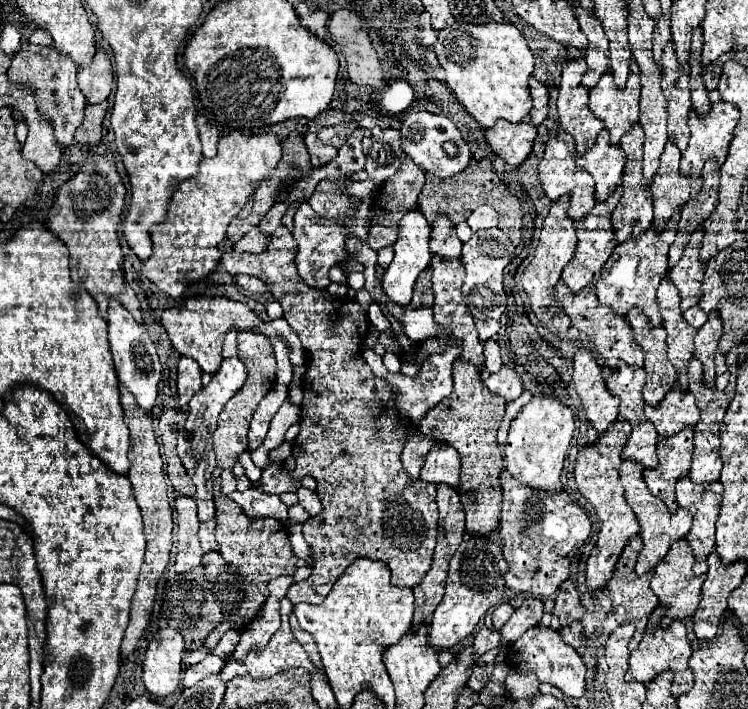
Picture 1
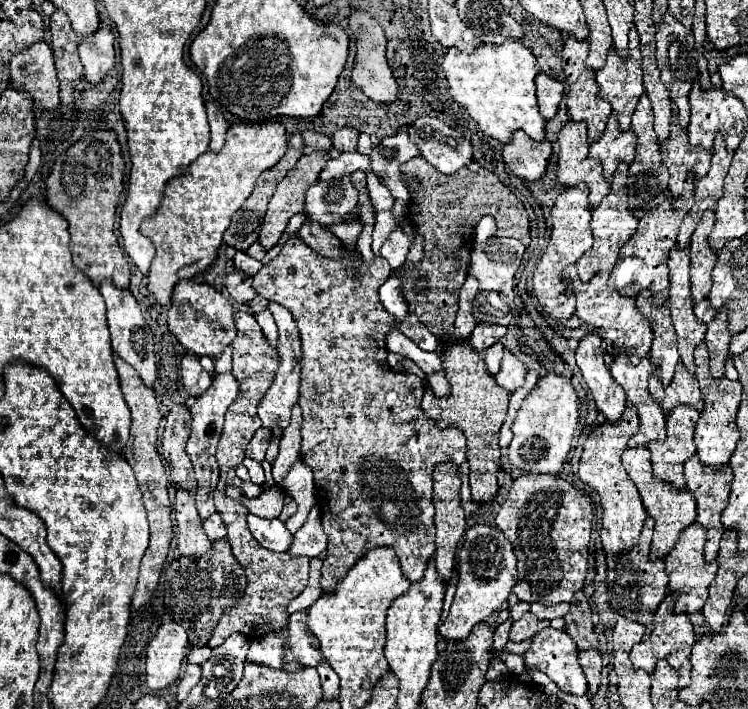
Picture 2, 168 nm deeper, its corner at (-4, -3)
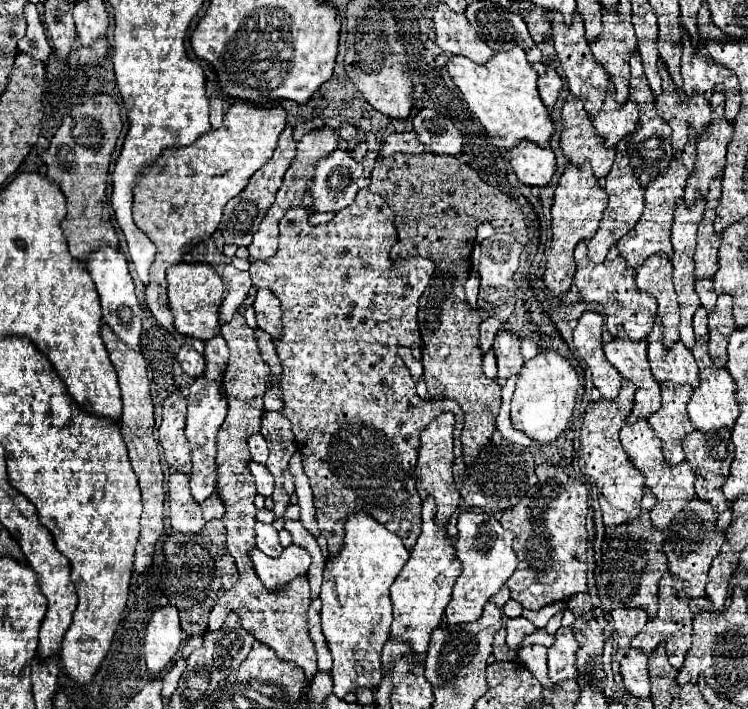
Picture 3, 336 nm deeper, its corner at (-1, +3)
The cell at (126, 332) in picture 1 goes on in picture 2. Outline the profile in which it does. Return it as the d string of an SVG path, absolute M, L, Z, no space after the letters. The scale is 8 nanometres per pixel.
M110 278L102 280L100 284L100 294L104 296L106 302L106 316L108 316L108 328L112 336L112 350L124 358L144 380L146 386L152 386L156 380L156 360L154 360L154 340L152 340L152 330L146 326L142 318L142 310L130 290L120 290L114 286Z

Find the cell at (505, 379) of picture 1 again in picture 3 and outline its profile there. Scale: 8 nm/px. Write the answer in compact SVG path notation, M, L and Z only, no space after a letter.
M499 330L499 334L495 336L493 350L497 354L497 368L499 368L497 382L501 386L507 382L507 378L511 374L517 374L523 366L523 358L521 358L519 348L521 348L521 342L515 334L511 334L507 330Z

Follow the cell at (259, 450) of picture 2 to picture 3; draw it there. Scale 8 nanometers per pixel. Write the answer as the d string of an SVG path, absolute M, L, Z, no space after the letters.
M257 432L249 438L249 452L251 452L251 460L261 462L261 464L267 462L269 450L267 450L267 444L265 444L265 438L263 438L261 432Z

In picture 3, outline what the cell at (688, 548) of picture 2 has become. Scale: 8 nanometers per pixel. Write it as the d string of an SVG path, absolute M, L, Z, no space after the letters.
M693 498L683 514L677 514L671 530L667 530L665 536L665 556L669 560L669 572L671 576L679 578L685 582L683 592L679 594L681 598L699 598L705 594L705 582L707 582L707 572L711 568L713 558L719 554L721 546L725 542L723 532L715 532L715 512L713 506L707 506L707 502Z

